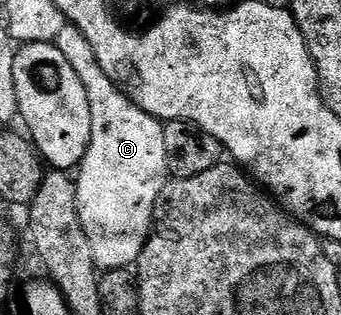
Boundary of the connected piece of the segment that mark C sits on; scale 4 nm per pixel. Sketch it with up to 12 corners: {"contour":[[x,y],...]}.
{"contour":[[67,24],[88,92],[79,222],[99,271],[133,267],[168,181],[163,123]]}

